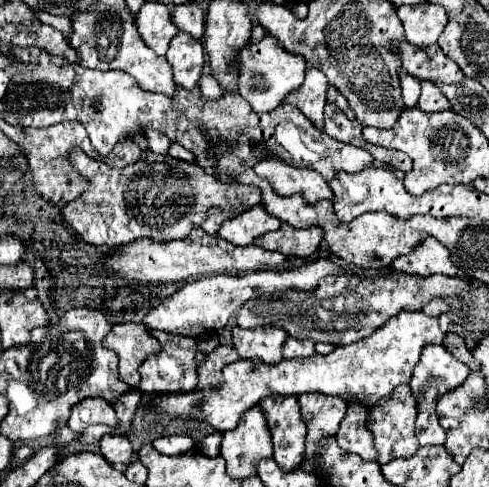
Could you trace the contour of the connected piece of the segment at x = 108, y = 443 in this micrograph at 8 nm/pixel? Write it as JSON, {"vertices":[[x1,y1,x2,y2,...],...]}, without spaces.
{"vertices":[[104,435,100,441,100,451,104,459,108,459,108,463,124,463,124,465,128,465,134,455,132,443,124,435]]}

